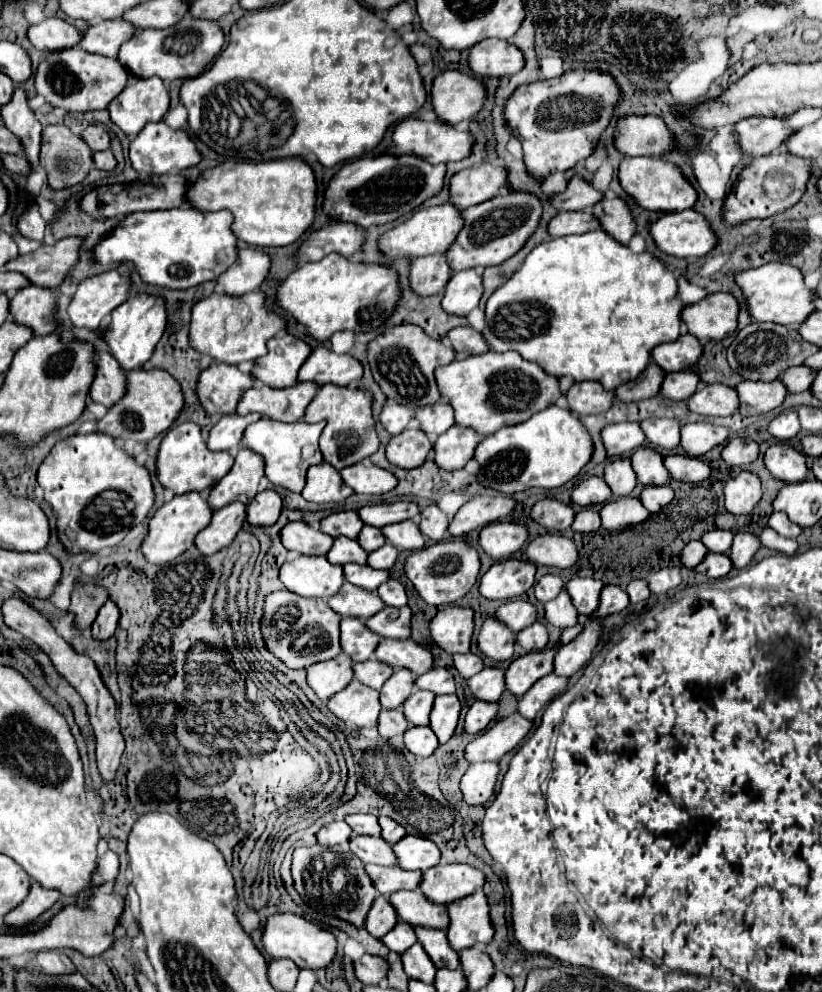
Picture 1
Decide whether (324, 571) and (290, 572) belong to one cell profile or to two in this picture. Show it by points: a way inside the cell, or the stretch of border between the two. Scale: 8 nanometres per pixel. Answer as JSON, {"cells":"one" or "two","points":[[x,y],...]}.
{"cells":"one","points":[[307,578]]}

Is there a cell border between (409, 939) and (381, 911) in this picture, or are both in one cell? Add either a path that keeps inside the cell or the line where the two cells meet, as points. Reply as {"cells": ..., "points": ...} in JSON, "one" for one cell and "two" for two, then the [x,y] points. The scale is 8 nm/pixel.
{"cells":"two","points":[[382,939],[385,935],[387,935],[387,933],[389,933],[389,931],[391,931],[393,927],[395,927],[395,925],[397,925],[398,920]]}

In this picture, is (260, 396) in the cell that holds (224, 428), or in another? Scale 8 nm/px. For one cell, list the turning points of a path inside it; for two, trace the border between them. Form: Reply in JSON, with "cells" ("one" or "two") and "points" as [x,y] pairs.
{"cells":"two","points":[[236,412],[239,415],[248,415],[249,413],[257,412],[261,413],[261,415],[264,416]]}

